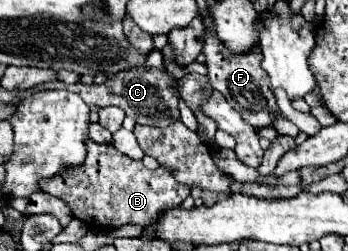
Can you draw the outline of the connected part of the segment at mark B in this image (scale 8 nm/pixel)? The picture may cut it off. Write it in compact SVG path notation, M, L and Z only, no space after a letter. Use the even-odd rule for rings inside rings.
M86 139L84 143L88 149L84 163L66 169L56 177L42 179L40 189L66 201L72 209L72 215L90 227L116 229L126 223L144 227L154 221L158 211L178 207L190 195L190 187L174 181L174 177L164 167L150 171L142 165L142 161L126 157L110 143L100 145L92 139Z

